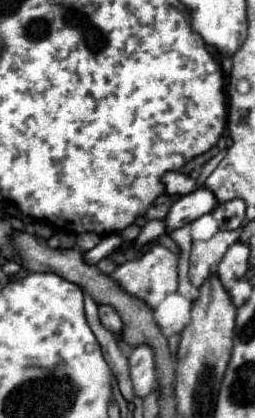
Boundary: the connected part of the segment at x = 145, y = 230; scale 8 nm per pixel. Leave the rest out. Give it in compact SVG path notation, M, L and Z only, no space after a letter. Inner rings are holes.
M148 221L148 223L142 227L142 233L138 235L138 238L135 241L136 252L147 243L152 243L152 241L162 237L162 235L166 235L164 223L162 223L162 221Z

